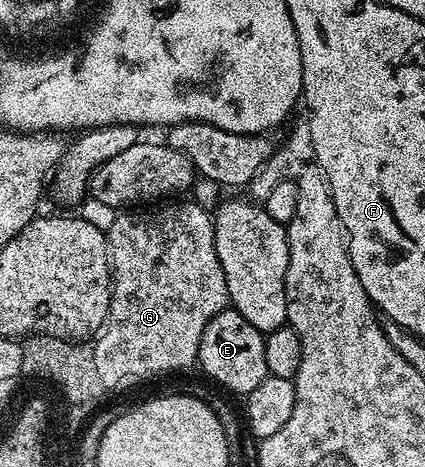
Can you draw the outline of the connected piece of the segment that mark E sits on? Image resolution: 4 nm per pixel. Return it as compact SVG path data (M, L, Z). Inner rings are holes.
M226 308L214 315L202 332L198 348L198 366L218 385L225 386L240 396L247 396L251 390L258 388L258 384L262 384L264 378L269 377L264 334L254 328L254 324L246 320L246 316L242 316L237 310Z

